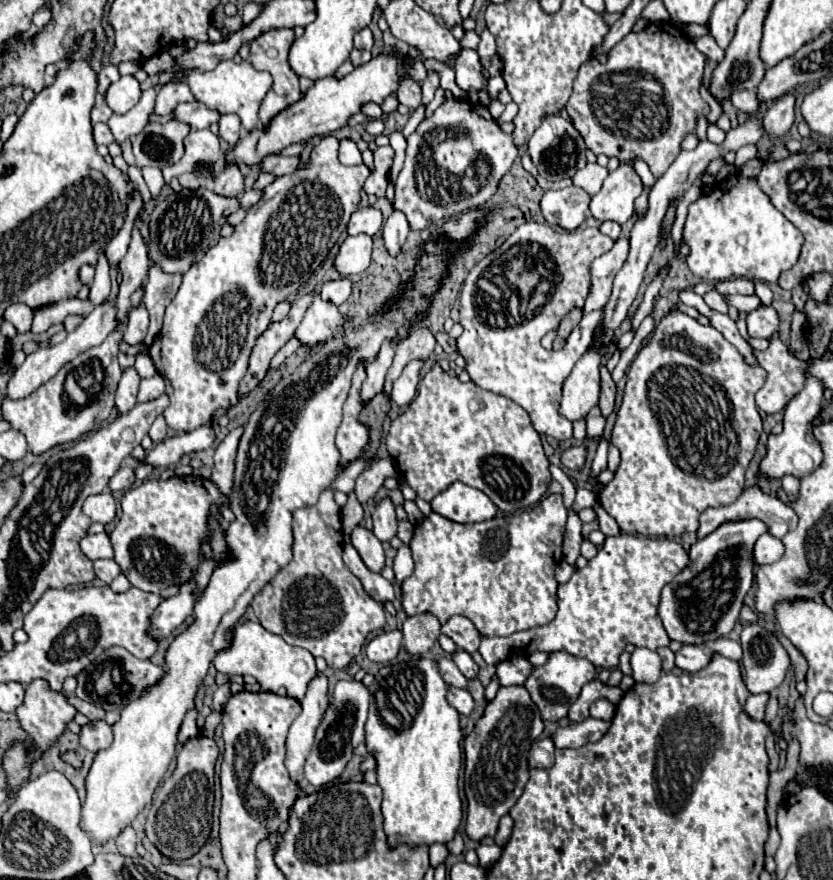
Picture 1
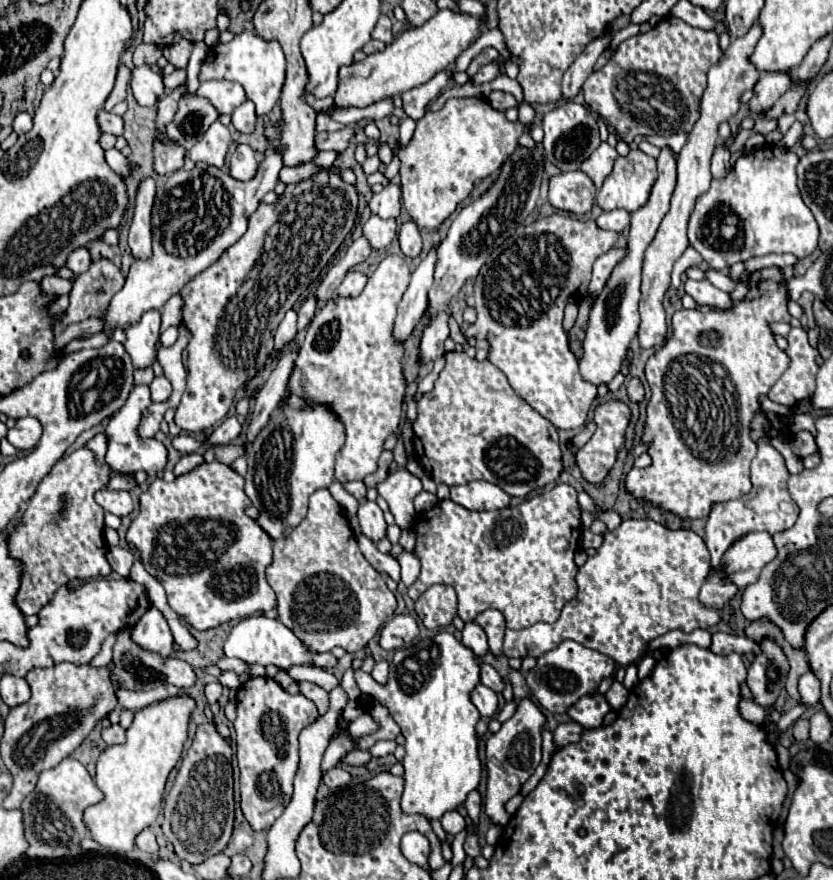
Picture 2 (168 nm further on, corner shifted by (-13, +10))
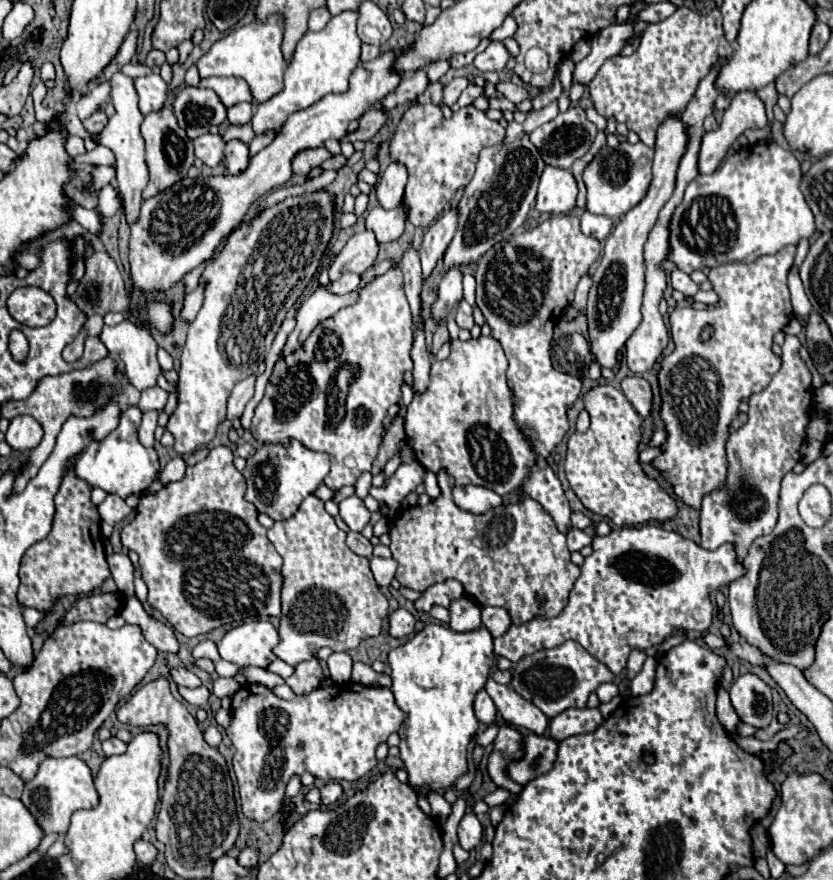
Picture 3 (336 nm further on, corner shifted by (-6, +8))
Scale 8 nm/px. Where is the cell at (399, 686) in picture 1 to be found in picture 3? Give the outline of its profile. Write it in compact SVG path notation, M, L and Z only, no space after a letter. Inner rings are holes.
M428 624L420 630L412 640L394 648L388 654L388 664L392 668L392 694L402 712L406 712L404 720L404 736L400 742L400 758L408 772L408 786L414 788L416 794L428 796L430 792L444 794L448 788L456 786L456 780L468 772L468 742L472 734L478 730L478 718L474 716L474 694L484 688L484 682L494 664L494 648L492 636L486 628L478 628L474 632L454 632L444 624Z

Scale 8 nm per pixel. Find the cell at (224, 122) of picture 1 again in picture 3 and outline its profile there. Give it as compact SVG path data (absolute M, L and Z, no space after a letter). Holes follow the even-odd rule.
M242 102L236 104L232 108L228 108L228 122L234 126L244 126L252 120L252 104L250 102Z

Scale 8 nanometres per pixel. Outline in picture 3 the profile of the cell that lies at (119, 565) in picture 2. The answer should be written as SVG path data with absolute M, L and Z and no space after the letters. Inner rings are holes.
M110 554L108 556L112 578L118 586L118 592L124 596L134 596L134 576L132 576L132 562L126 554Z

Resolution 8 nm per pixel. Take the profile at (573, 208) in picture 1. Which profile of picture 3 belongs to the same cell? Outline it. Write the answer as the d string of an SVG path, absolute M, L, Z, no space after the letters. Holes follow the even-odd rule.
M546 166L540 176L536 208L548 214L566 214L576 206L578 186L570 170Z

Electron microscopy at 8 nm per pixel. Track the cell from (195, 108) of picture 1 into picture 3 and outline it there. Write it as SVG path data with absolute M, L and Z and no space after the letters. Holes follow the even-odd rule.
M202 78L198 88L214 90L226 108L232 108L238 102L252 102L248 84L242 78Z

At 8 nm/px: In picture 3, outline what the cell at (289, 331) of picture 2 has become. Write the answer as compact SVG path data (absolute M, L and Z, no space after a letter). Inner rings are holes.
M260 362L260 366L258 366L258 370L252 374L252 376L248 376L246 380L242 380L242 382L238 382L236 386L234 386L234 390L232 390L232 396L230 396L230 400L228 400L228 414L226 414L226 418L240 418L240 414L244 412L244 406L248 404L248 400L254 396L254 382L256 382L256 378L262 374L266 370L266 362Z

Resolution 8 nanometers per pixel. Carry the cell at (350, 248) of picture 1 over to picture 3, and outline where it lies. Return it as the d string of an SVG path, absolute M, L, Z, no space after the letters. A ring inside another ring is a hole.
M378 206L366 216L366 230L372 230L376 234L376 240L384 244L400 238L400 234L404 232L404 222L406 210L402 206L394 210L384 210Z

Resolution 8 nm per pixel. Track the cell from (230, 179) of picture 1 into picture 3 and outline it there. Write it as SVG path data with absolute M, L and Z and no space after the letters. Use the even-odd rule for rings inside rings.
M232 140L226 144L226 160L224 166L232 176L242 174L248 168L250 162L250 154L248 154L248 144L240 142L240 140Z

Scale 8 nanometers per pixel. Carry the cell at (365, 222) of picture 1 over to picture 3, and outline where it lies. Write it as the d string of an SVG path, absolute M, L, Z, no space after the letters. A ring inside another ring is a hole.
M392 162L386 168L386 172L382 174L382 178L378 182L378 188L376 188L378 204L384 210L392 210L392 208L396 208L402 202L406 178L408 178L408 174L406 174L406 168L402 164L394 164Z

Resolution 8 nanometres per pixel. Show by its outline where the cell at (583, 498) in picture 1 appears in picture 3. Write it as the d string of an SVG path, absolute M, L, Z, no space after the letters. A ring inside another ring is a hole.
M446 472L438 474L438 484L442 494L436 500L430 500L426 506L414 506L404 510L390 528L390 550L398 560L396 580L416 592L424 592L430 584L438 580L458 580L464 586L464 594L474 598L482 608L500 606L508 610L512 624L520 626L534 618L546 620L558 616L568 604L568 594L574 580L580 576L580 568L570 562L570 552L566 548L566 534L562 534L554 518L532 498L524 498L516 504L500 506L486 514L470 514L456 508L450 492L450 476Z

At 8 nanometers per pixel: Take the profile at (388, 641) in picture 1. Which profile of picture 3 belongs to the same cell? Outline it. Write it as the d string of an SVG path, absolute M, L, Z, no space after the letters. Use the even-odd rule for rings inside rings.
M398 608L396 612L390 614L390 636L392 638L406 638L414 632L414 616L410 612L406 612L404 608Z

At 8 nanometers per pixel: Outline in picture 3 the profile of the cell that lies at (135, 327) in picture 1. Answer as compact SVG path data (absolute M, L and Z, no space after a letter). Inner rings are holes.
M124 318L118 326L104 326L102 334L100 334L100 340L108 348L110 354L116 354L124 362L126 378L138 390L146 390L146 388L156 384L156 378L162 374L162 368L160 368L160 364L156 360L158 344L156 344L152 332L146 326L142 326L142 324L138 324L138 322L130 320L130 318Z

